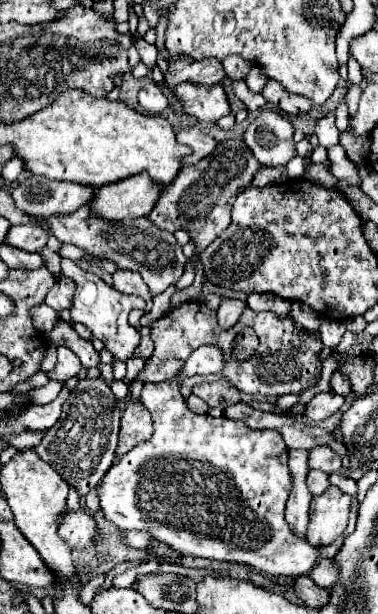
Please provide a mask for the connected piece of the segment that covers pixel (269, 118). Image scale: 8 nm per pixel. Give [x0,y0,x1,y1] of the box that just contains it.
[244,109,296,167]

